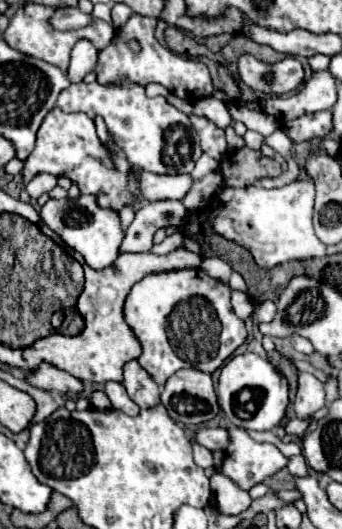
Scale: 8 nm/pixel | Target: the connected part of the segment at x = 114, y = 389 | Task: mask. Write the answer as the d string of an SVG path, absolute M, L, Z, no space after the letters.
M108 381L108 383L104 383L104 391L106 391L106 395L110 397L114 409L120 409L120 411L124 411L124 413L130 415L130 417L136 417L136 415L140 413L140 407L128 397L126 389L124 389L118 381Z

